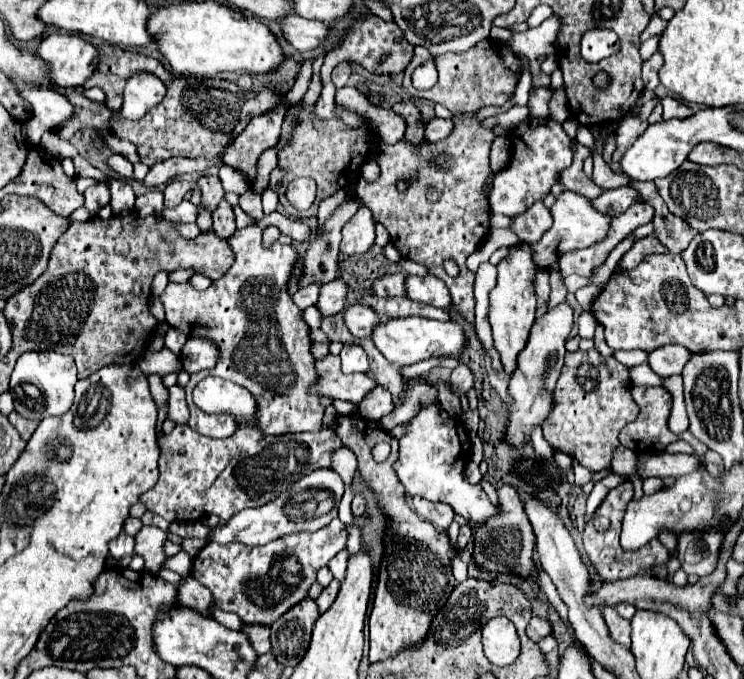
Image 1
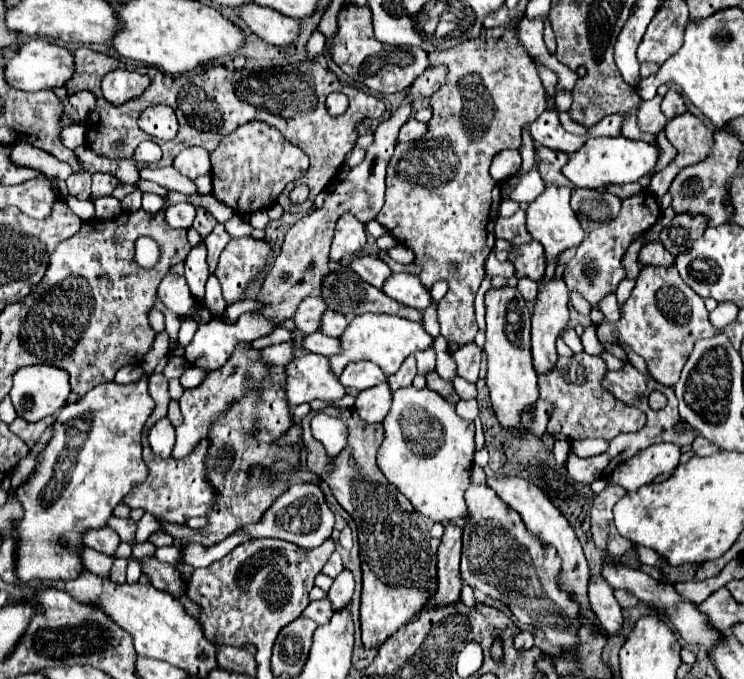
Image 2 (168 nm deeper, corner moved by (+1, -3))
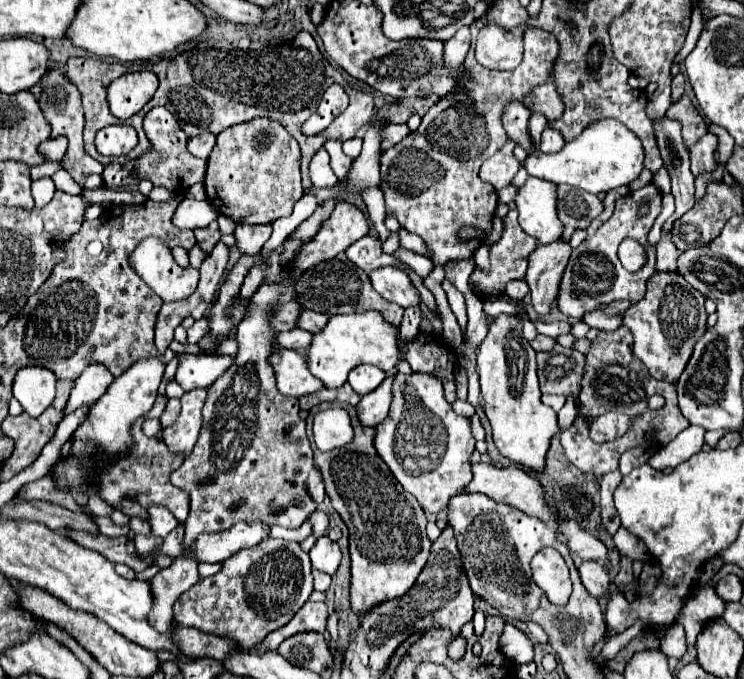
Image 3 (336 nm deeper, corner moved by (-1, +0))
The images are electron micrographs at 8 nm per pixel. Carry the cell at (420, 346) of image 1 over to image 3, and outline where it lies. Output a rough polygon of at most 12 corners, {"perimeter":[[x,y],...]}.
{"perimeter":[[378,312],[330,316],[308,366],[338,388],[360,364],[398,362],[398,328]]}

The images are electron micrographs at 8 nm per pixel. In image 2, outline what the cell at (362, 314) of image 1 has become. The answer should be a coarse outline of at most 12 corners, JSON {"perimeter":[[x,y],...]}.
{"perimeter":[[336,311],[322,315],[320,331],[328,337],[340,337],[348,317]]}

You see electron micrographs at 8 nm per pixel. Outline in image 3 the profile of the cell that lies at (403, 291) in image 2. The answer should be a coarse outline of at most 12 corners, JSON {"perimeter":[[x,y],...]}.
{"perimeter":[[394,266],[370,274],[376,292],[402,308],[420,304],[408,274]]}

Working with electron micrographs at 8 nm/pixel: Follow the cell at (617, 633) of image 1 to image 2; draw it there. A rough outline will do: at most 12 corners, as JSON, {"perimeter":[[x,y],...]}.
{"perimeter":[[590,579],[588,601],[602,629],[622,629],[622,609],[604,579]]}

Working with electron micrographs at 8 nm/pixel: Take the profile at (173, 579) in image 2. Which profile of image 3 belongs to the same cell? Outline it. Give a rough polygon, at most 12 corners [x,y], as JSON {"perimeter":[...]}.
{"perimeter":[[66,530],[76,544],[134,572],[150,564],[142,560],[128,536],[108,538]]}

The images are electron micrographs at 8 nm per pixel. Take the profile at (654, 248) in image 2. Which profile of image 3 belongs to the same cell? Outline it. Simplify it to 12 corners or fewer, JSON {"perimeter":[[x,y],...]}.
{"perimeter":[[668,236],[656,244],[656,270],[676,272],[678,250]]}

